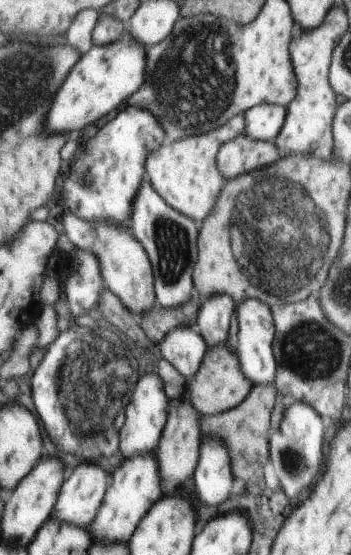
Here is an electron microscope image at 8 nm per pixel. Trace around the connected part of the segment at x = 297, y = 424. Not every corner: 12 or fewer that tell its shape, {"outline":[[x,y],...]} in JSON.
{"outline":[[305,402],[281,412],[269,460],[289,500],[319,477],[323,424]]}

